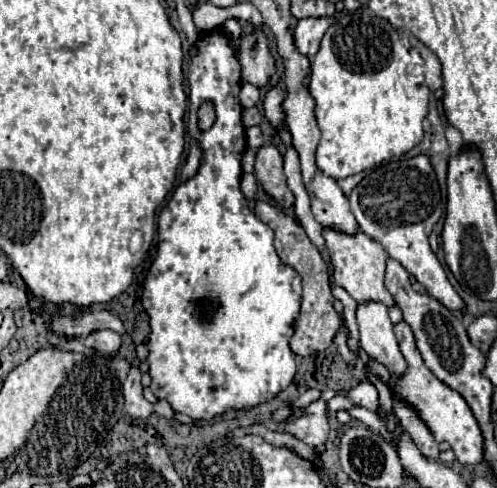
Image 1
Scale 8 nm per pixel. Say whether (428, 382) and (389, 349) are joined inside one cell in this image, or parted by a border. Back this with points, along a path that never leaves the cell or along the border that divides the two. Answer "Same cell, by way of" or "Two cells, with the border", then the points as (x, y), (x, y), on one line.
Two cells, with the border (369, 357), (384, 364), (389, 369), (389, 372), (392, 372), (394, 375), (401, 375), (405, 372), (406, 362), (393, 332), (393, 324)

